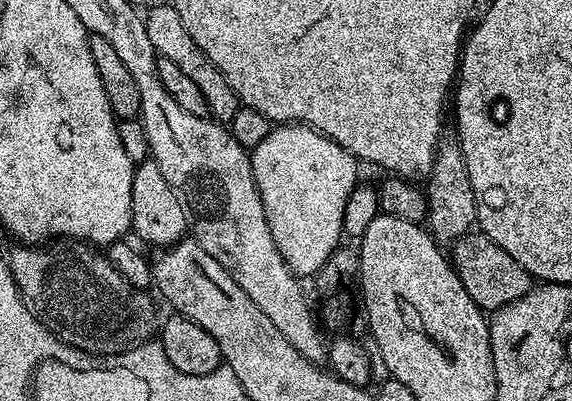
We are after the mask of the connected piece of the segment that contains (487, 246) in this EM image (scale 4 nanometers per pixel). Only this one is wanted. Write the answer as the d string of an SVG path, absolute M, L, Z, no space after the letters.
M482 233L462 235L453 244L453 263L459 272L461 281L473 297L475 304L484 312L494 313L500 311L505 305L525 297L533 286L533 277L524 267L517 265L501 245L497 245L489 236Z

